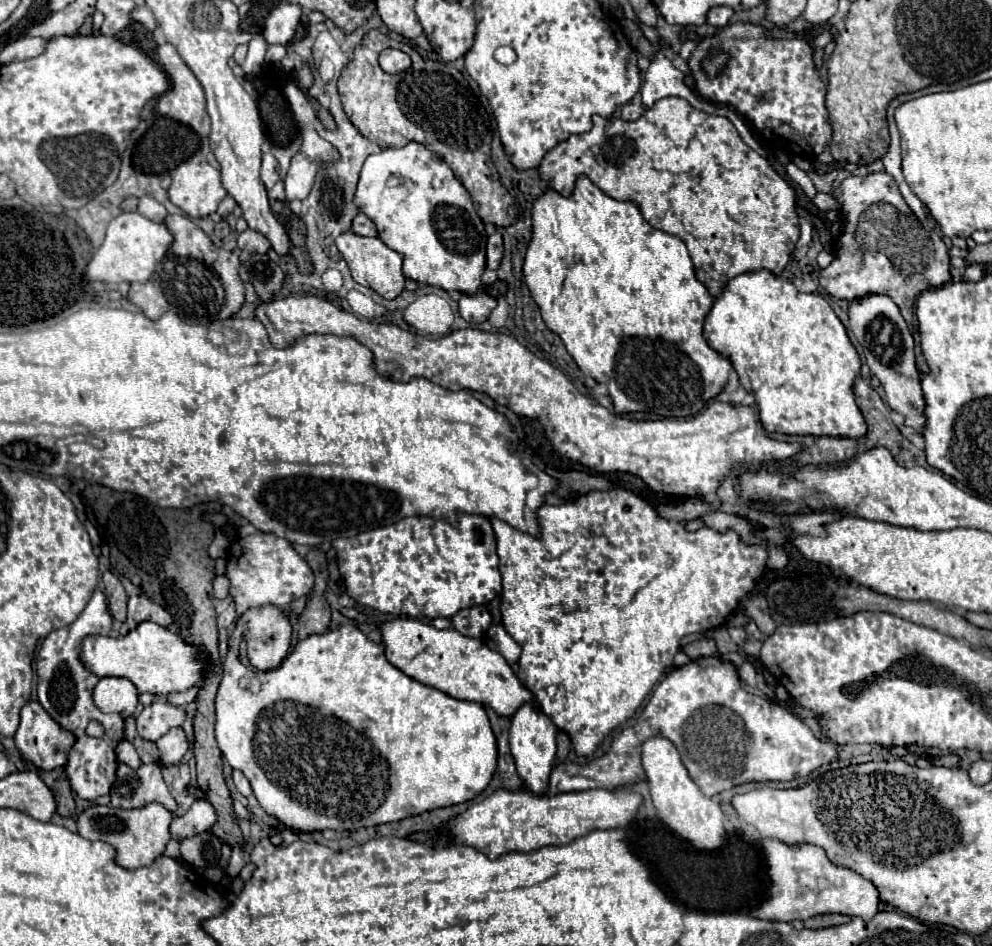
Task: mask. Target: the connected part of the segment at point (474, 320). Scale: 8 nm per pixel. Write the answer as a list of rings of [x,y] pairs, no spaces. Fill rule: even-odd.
[[[485,292],[461,294],[461,298],[459,298],[459,314],[469,324],[481,324],[481,322],[485,322],[495,306],[497,306],[495,298],[491,298]]]

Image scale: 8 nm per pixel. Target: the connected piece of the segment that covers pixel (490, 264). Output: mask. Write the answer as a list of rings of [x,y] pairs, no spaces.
[[[495,232],[487,240],[487,268],[497,270],[501,264],[501,258],[503,258],[503,240],[501,240],[501,234]]]

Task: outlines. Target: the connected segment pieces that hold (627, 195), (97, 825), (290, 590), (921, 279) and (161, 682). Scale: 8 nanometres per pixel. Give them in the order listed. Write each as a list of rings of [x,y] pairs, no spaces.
[[[663,98],[635,122],[595,116],[591,132],[557,144],[541,160],[537,172],[547,190],[555,188],[561,196],[571,196],[577,178],[587,176],[607,196],[621,202],[635,202],[653,228],[675,234],[685,242],[697,278],[715,298],[739,274],[769,270],[779,276],[799,238],[793,188],[771,168],[767,158],[743,144],[727,118],[693,110],[683,98]]]
[[[95,804],[77,816],[77,830],[87,840],[101,840],[111,844],[117,850],[117,862],[123,868],[135,870],[141,866],[151,866],[155,858],[159,858],[165,852],[165,846],[171,840],[171,834],[169,834],[171,820],[173,820],[173,814],[161,804],[147,804],[135,810]]]
[[[251,534],[233,543],[226,557],[227,578],[231,580],[231,596],[237,604],[237,616],[261,604],[287,606],[293,600],[307,596],[313,588],[313,572],[307,562],[285,538],[275,534]]]
[[[887,172],[849,176],[833,192],[833,196],[841,204],[845,232],[839,238],[841,246],[835,250],[833,262],[819,272],[819,284],[831,296],[847,302],[869,294],[891,296],[903,318],[911,324],[917,296],[951,280],[951,264],[945,242],[937,232],[933,240],[931,234],[923,230],[911,208],[905,204],[895,180]]]
[[[141,622],[135,630],[121,638],[85,636],[79,658],[83,660],[85,668],[97,678],[127,678],[135,684],[139,694],[149,692],[155,696],[183,692],[197,686],[203,678],[205,668],[211,666],[211,660],[207,658],[207,652],[201,646],[185,644],[177,634],[155,622]]]

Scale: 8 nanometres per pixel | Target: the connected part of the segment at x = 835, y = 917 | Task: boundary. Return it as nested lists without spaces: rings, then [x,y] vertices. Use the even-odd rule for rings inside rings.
[[[821,914],[821,916],[813,916],[809,920],[805,920],[805,928],[829,928],[829,926],[839,926],[839,924],[847,924],[851,918],[843,916],[843,914]]]

